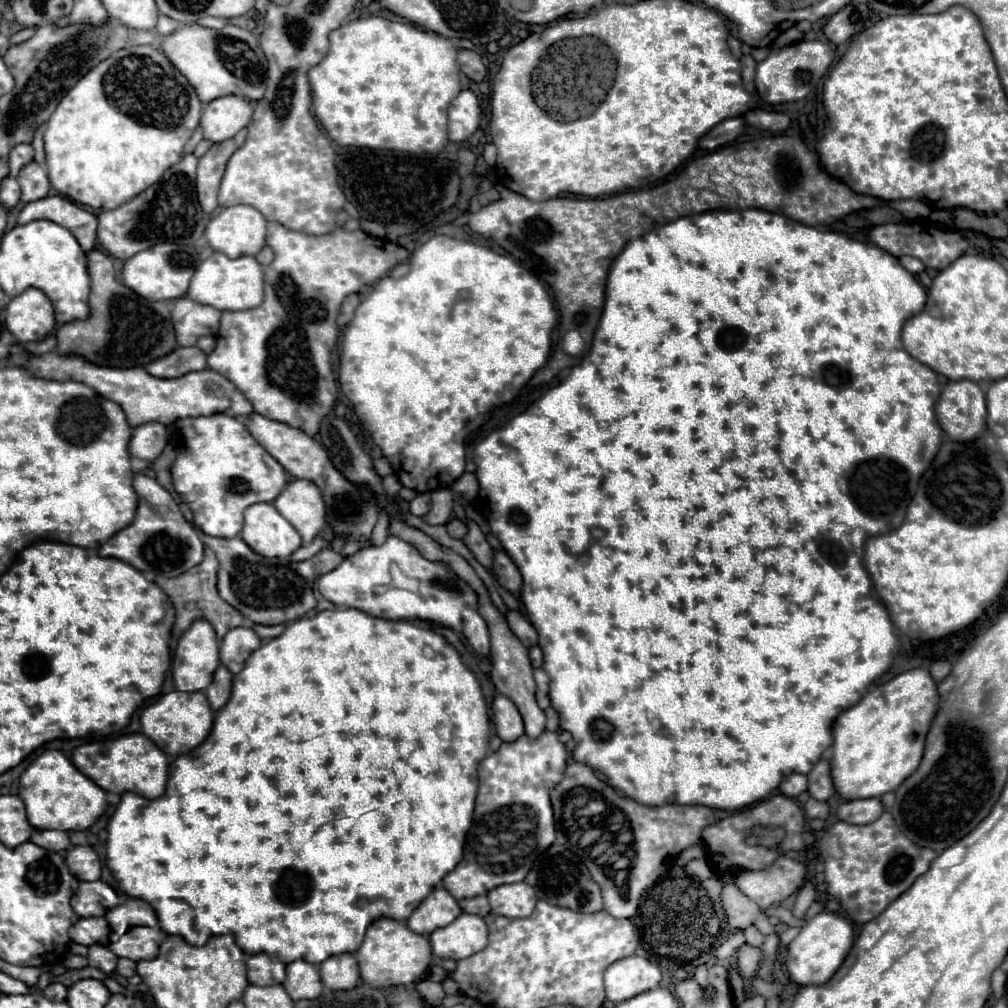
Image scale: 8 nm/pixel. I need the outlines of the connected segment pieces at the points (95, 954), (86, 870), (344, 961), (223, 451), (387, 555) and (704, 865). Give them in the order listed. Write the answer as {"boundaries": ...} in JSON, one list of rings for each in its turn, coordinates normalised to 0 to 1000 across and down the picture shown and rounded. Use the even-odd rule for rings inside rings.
{"boundaries":[[[[93,937],[89,938],[89,944],[87,944],[87,954],[89,958],[109,966],[115,962],[115,956],[117,956],[117,948],[113,948],[113,944],[109,944],[107,938],[99,938],[99,937]]],[[[71,839],[65,857],[77,873],[99,873],[99,853],[89,839]]],[[[335,946],[327,948],[327,952],[321,952],[317,958],[319,976],[327,982],[343,982],[351,980],[355,976],[355,956],[351,946]]],[[[224,411],[185,415],[177,419],[181,435],[171,462],[173,484],[192,508],[200,528],[214,534],[234,534],[240,526],[240,510],[254,498],[270,498],[284,482],[284,466],[252,437],[240,417]]],[[[385,532],[385,536],[379,542],[367,542],[353,548],[351,552],[341,554],[331,565],[317,571],[315,585],[323,595],[331,597],[333,601],[349,601],[367,611],[397,613],[395,609],[399,607],[401,613],[421,613],[421,615],[450,623],[466,635],[468,643],[474,649],[478,649],[480,653],[486,651],[484,621],[474,609],[472,589],[468,587],[468,583],[460,575],[456,575],[450,567],[446,567],[438,558],[423,556],[409,540],[397,536],[395,532]],[[387,560],[393,560],[399,565],[399,569],[403,569],[405,573],[413,573],[417,577],[417,591],[423,593],[423,603],[417,603],[415,607],[409,607],[409,603],[391,603],[391,597],[385,595],[385,591],[375,589],[371,585],[373,581],[385,581],[389,577]]],[[[700,851],[685,853],[685,855],[679,859],[679,863],[681,863],[681,867],[688,867],[688,869],[692,869],[694,873],[702,873],[702,871],[706,869],[706,863],[704,863]]]]}

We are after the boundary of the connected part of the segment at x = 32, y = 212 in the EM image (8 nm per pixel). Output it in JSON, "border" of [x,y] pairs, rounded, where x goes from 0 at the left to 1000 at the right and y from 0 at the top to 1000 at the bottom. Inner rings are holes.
{"border":[[[54,192],[54,194],[46,194],[42,198],[26,202],[18,214],[18,222],[28,222],[28,220],[40,218],[40,216],[52,218],[52,220],[67,226],[75,234],[75,238],[83,250],[89,250],[95,244],[97,216],[67,196]]]}

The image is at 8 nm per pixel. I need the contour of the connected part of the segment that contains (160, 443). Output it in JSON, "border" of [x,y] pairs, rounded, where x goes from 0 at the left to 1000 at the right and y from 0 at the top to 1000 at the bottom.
{"border":[[[149,419],[131,427],[131,437],[127,440],[127,446],[133,454],[153,458],[161,450],[165,438],[167,438],[165,423]]]}

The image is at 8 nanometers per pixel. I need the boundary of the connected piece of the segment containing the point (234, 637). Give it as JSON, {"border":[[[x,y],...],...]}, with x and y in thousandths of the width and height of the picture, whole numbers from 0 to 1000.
{"border":[[[230,623],[218,641],[218,657],[220,661],[224,661],[230,669],[236,669],[242,659],[244,653],[258,643],[258,633],[252,629],[252,625],[248,623]]]}

